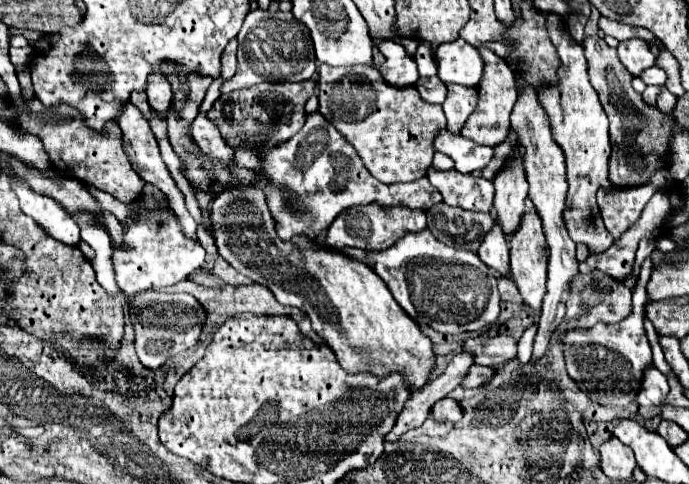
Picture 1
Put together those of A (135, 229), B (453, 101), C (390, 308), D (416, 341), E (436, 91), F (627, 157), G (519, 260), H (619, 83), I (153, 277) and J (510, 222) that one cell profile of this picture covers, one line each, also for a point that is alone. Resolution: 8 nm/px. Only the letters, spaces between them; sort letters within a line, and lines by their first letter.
A I
B
C D
E
F H
G
J

